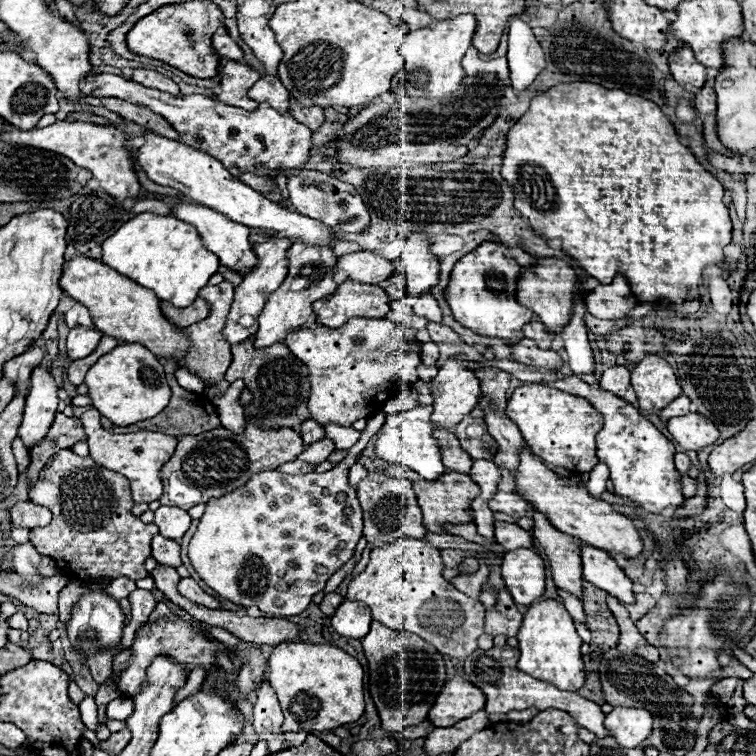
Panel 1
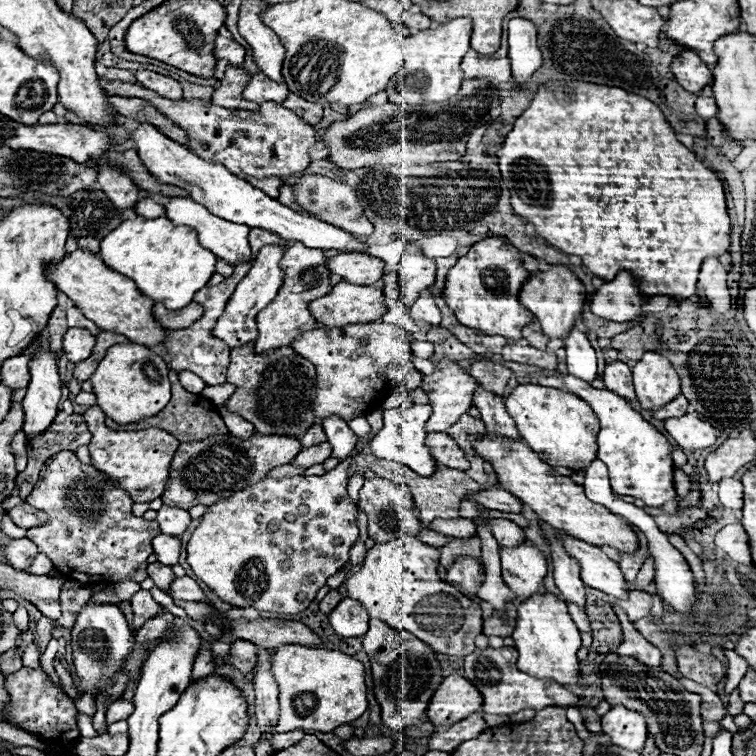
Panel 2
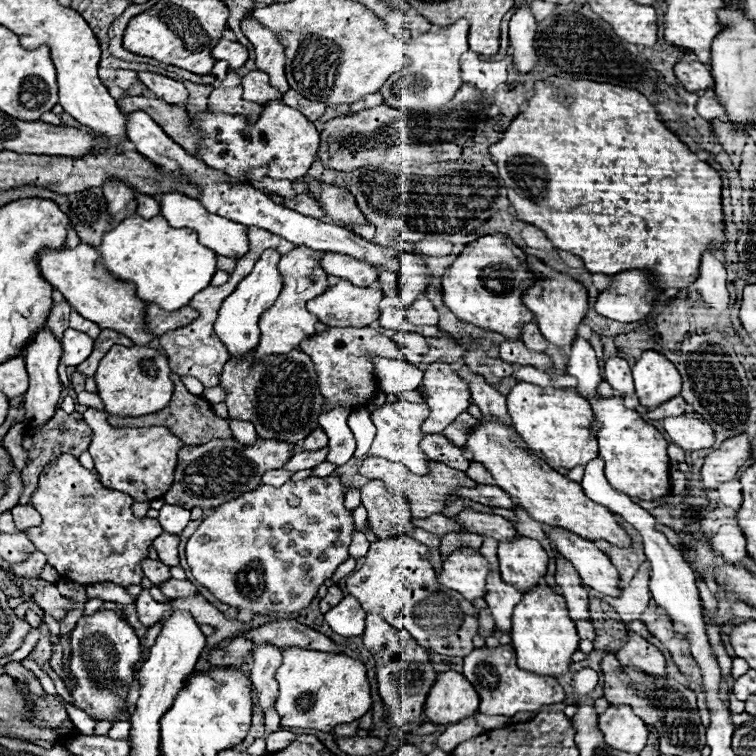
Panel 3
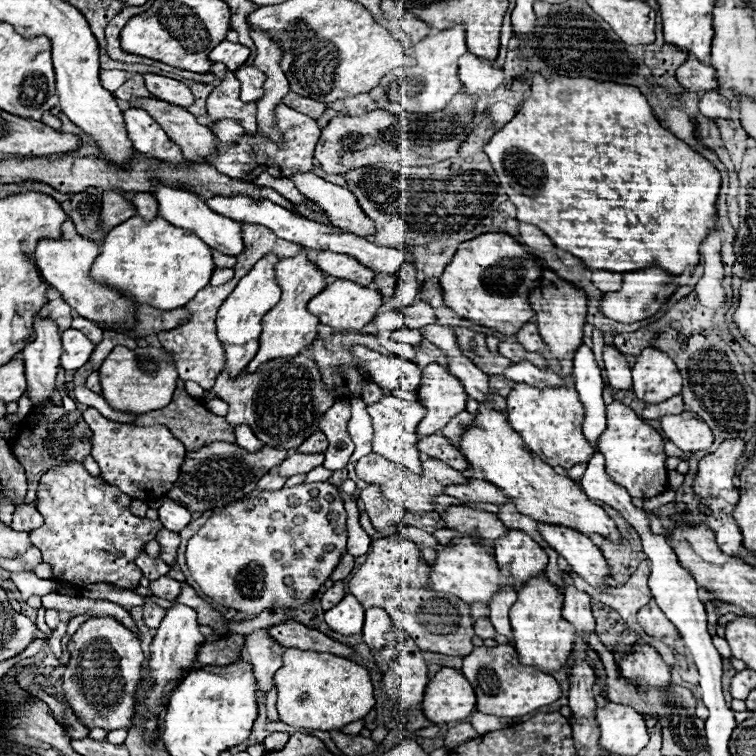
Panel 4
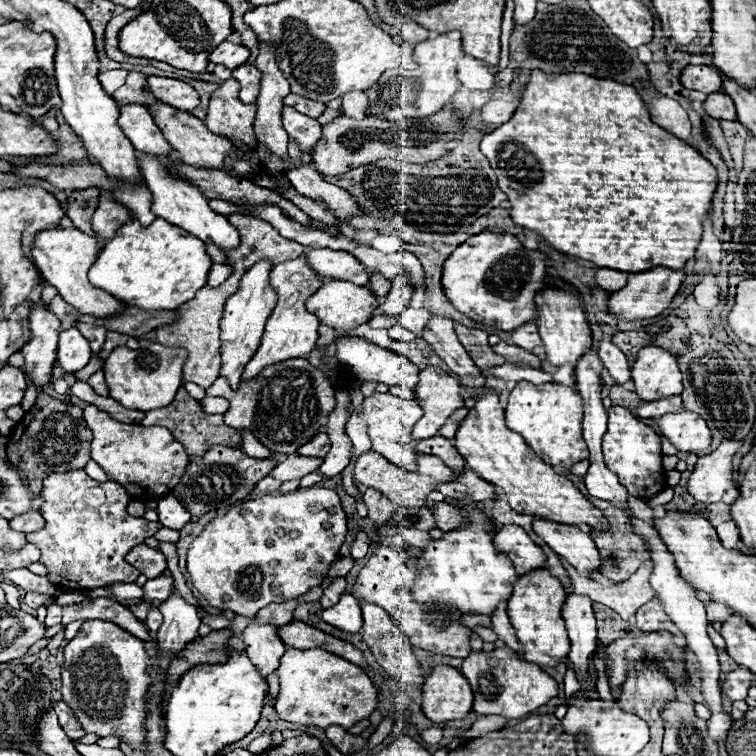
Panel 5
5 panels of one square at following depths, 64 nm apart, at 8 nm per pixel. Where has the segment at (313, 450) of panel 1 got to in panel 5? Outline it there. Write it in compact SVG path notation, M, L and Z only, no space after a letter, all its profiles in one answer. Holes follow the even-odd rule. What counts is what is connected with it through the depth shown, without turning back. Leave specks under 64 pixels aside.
M292 454L292 456L286 456L282 462L278 462L270 476L280 480L280 482L288 482L288 480L300 480L304 478L306 474L318 470L322 464L322 460L316 460L316 458L308 458L308 456L298 456L298 454Z

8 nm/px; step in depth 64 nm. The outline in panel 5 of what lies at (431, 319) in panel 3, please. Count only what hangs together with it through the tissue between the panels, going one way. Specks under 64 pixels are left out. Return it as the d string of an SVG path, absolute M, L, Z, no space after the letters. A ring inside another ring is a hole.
M406 308L406 312L400 316L400 324L406 326L408 330L412 330L418 338L422 338L422 330L424 330L424 324L428 322L428 316L432 316L426 308Z

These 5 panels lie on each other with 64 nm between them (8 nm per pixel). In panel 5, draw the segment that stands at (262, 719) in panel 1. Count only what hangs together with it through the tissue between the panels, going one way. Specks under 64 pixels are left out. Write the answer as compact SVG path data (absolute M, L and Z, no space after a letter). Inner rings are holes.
M252 618L242 636L246 654L254 662L254 666L264 676L272 674L278 668L282 654L286 652L286 646L278 636L278 626L258 624L258 620Z

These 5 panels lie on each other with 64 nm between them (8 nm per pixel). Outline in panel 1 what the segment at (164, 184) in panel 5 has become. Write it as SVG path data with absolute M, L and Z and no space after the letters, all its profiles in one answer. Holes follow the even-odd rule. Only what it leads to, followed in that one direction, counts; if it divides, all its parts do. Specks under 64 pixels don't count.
M180 202L180 204L172 206L172 216L178 218L180 222L196 226L200 238L204 240L204 246L220 258L220 264L224 264L224 266L228 266L228 268L232 268L236 272L240 268L244 268L246 272L256 268L256 254L254 254L254 250L252 250L252 246L248 242L248 236L250 236L248 226L236 224L236 222L228 220L226 216L220 216L220 214L212 212L210 208L204 208L200 204L192 204L192 202Z

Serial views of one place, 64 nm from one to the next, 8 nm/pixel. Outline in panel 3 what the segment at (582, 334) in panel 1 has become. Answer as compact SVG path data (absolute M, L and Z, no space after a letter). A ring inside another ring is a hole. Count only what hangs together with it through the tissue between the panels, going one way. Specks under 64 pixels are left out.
M580 336L576 344L572 344L570 348L568 374L578 378L578 390L584 398L600 396L598 384L602 382L602 378L600 378L600 368L596 366L596 354L594 354L594 348Z

